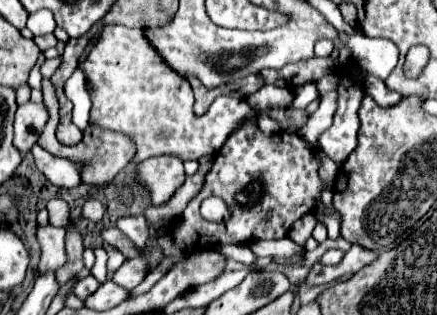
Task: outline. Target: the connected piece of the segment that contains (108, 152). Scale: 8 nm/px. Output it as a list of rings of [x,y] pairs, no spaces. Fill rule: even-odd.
[[[43,81],[43,101],[49,109],[49,115],[51,119],[47,121],[47,127],[43,129],[41,137],[39,137],[39,145],[43,145],[47,151],[51,151],[53,155],[61,155],[65,159],[71,159],[73,163],[81,163],[83,167],[83,175],[81,175],[81,181],[85,185],[91,185],[91,187],[103,187],[103,185],[109,185],[115,175],[129,163],[129,159],[133,157],[135,149],[131,145],[131,139],[121,135],[121,133],[115,133],[115,131],[103,131],[95,125],[89,125],[85,129],[85,135],[81,139],[81,143],[77,145],[61,145],[57,141],[56,130],[57,130],[57,119],[59,119],[59,103],[57,103],[57,97],[55,97],[55,89],[51,85],[51,81]]]

